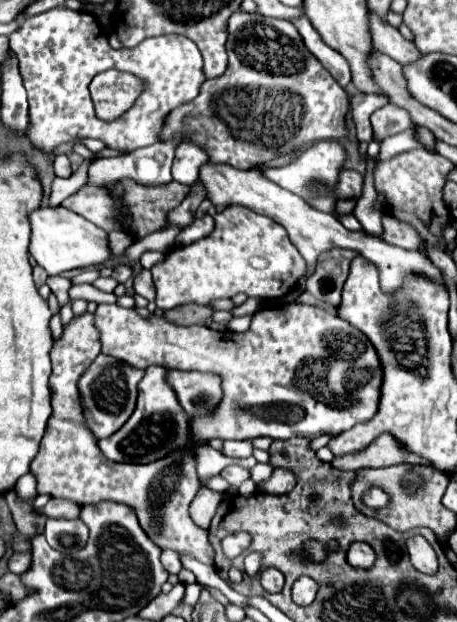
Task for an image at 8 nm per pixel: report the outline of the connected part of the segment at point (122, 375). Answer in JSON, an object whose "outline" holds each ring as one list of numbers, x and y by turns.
{"outline":[[98,354,94,362,84,370,78,380,78,392,82,400,82,408,86,410,86,426,100,440,124,426,124,422,134,412,136,388,144,378,144,370,138,370,126,362,120,362,112,356]]}

